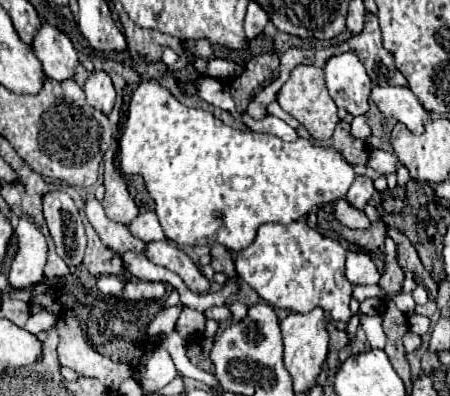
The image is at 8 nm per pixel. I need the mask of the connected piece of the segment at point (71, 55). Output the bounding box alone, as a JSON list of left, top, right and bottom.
[33,22,77,80]

